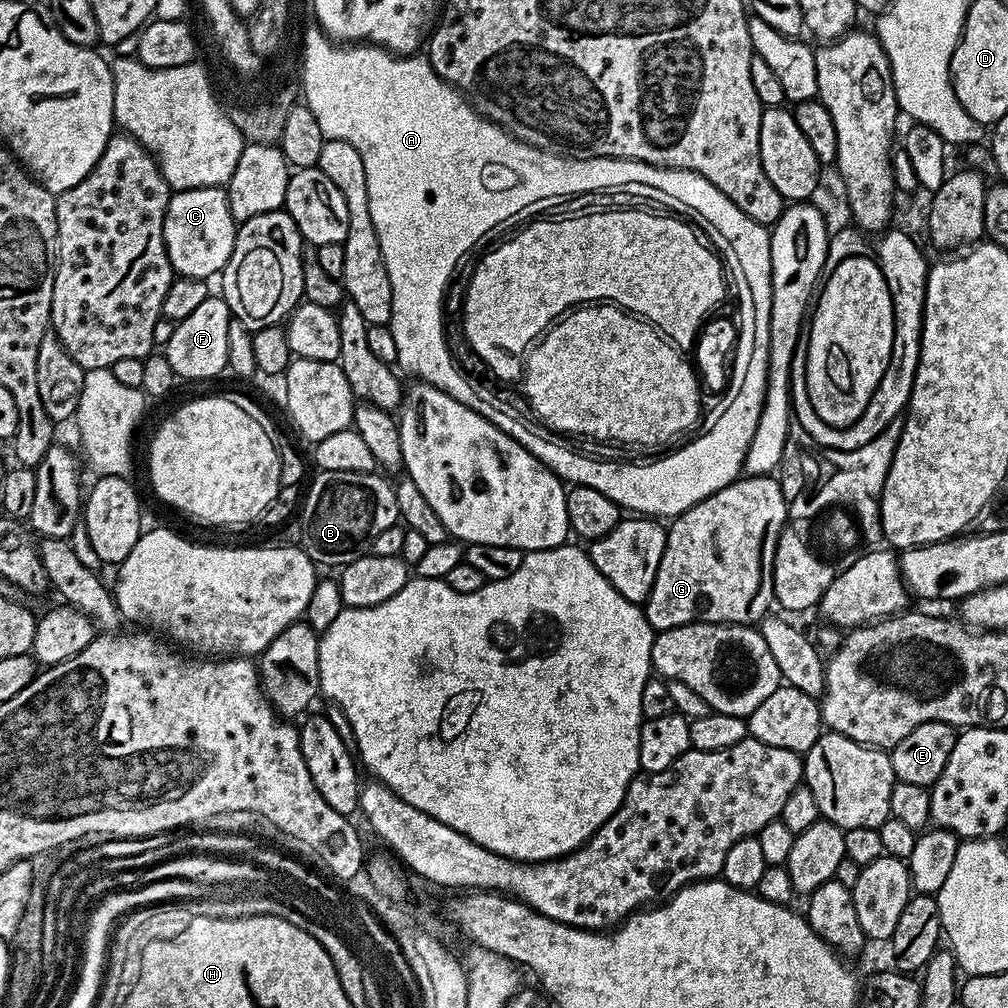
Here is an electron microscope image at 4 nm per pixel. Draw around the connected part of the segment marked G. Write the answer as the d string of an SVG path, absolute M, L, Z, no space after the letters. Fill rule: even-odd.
M741 475L739 478L726 485L722 490L710 494L702 502L690 506L680 516L675 517L667 525L664 538L664 549L662 550L662 562L658 562L658 574L654 574L654 586L650 590L647 600L642 607L644 617L650 622L650 626L656 632L665 632L671 628L677 628L683 624L746 624L749 626L759 625L765 616L769 615L774 604L774 554L778 546L778 538L786 530L789 523L786 500L782 494L782 486L775 475L750 476Z

